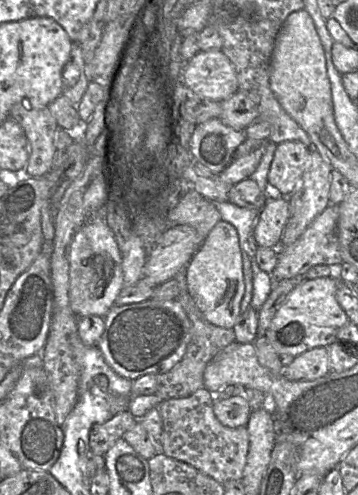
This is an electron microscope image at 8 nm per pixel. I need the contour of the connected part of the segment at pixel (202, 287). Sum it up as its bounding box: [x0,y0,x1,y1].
[185,219,245,328]

